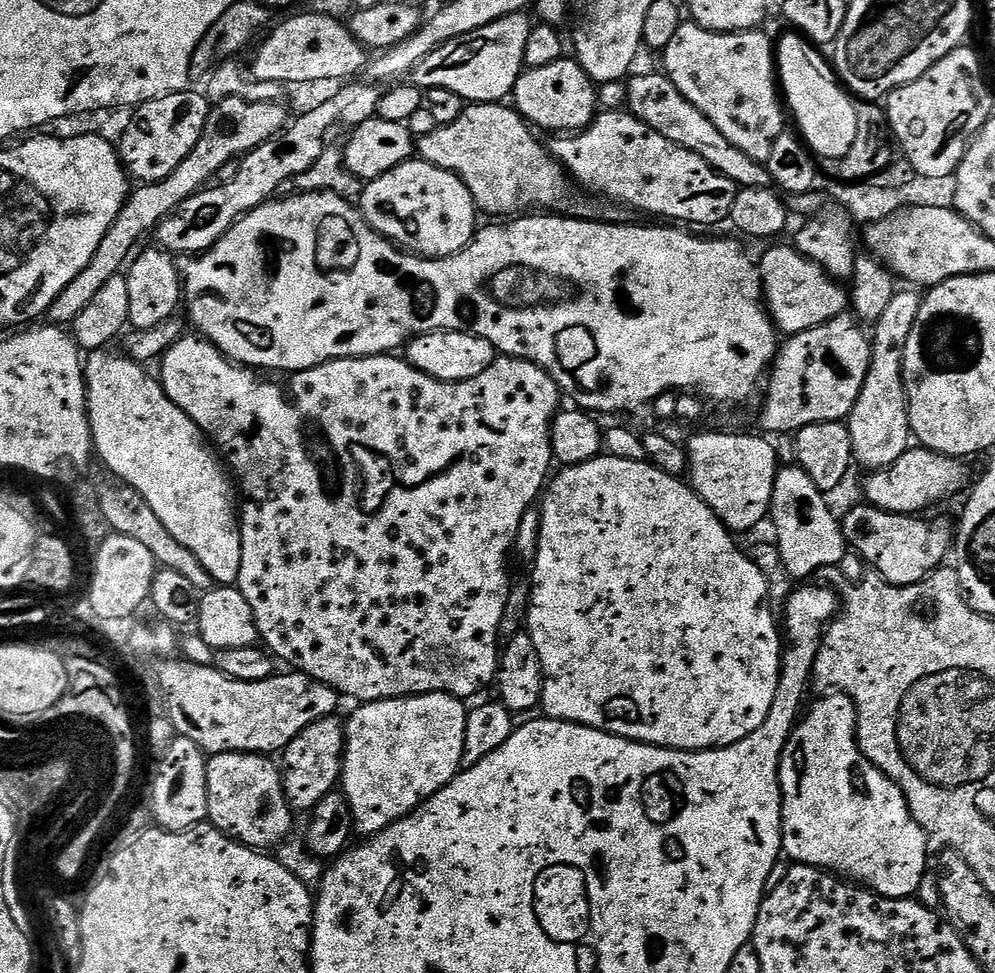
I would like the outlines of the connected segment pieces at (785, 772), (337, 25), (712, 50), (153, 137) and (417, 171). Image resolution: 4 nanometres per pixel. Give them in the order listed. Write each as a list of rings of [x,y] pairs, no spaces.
[[[828,694],[825,700],[820,700],[812,709],[809,707],[803,713],[802,719],[792,729],[790,738],[780,755],[780,794],[784,806],[784,817],[782,818],[782,834],[784,843],[782,852],[785,857],[789,856],[789,861],[798,864],[808,864],[812,868],[822,868],[825,872],[831,872],[840,878],[847,878],[857,885],[863,886],[869,892],[875,892],[878,896],[885,896],[891,900],[906,900],[917,895],[919,883],[930,868],[930,858],[928,862],[928,852],[930,853],[930,841],[922,826],[918,826],[916,819],[910,814],[906,798],[897,784],[878,766],[874,766],[860,753],[860,743],[856,740],[856,707],[849,696],[843,694]]]
[[[306,10],[301,16],[292,16],[278,24],[263,37],[264,45],[257,50],[252,68],[250,64],[250,72],[255,79],[274,81],[281,86],[320,84],[323,80],[348,82],[365,71],[369,53],[354,38],[343,19]]]
[[[680,24],[678,31],[674,33],[674,39],[670,41],[670,46],[662,49],[662,56],[664,56],[663,71],[674,82],[674,86],[678,86],[680,93],[690,102],[694,102],[694,106],[698,106],[698,110],[702,110],[702,114],[706,114],[706,118],[710,118],[710,122],[714,122],[714,126],[718,126],[718,131],[722,133],[722,138],[727,138],[729,142],[734,142],[734,146],[738,146],[738,150],[742,150],[742,154],[750,154],[750,158],[754,158],[758,162],[767,162],[770,158],[770,150],[774,150],[774,142],[780,137],[780,133],[785,131],[786,124],[784,124],[783,114],[780,113],[782,100],[778,95],[778,72],[774,67],[774,44],[773,41],[768,41],[768,36],[764,33],[764,30],[711,32],[697,24]]]
[[[192,91],[147,100],[133,111],[130,126],[126,126],[118,141],[120,162],[133,181],[153,184],[162,182],[162,178],[170,178],[170,174],[174,174],[174,170],[178,170],[192,153],[194,146],[198,146],[198,138],[202,138],[210,111],[210,100],[207,95],[204,97],[202,93]]]
[[[411,158],[367,181],[358,207],[364,221],[380,236],[417,256],[453,256],[462,251],[478,231],[478,209],[470,190],[466,190],[453,172],[419,158]]]

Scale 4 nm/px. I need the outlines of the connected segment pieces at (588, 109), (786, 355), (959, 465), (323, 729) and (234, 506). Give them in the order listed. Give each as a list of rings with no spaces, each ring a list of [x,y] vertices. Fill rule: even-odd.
[[[565,58],[550,62],[550,66],[524,70],[512,91],[511,99],[516,111],[541,133],[575,134],[584,131],[598,115],[596,91],[597,85],[584,73],[582,66],[575,59]]]
[[[845,314],[797,336],[789,336],[779,345],[766,376],[768,393],[760,416],[765,433],[795,434],[814,423],[847,421],[866,382],[872,357],[869,333],[863,331],[856,316]]]
[[[923,446],[909,447],[902,458],[898,458],[898,462],[869,475],[872,477],[864,484],[863,499],[873,508],[881,508],[884,512],[893,512],[899,516],[923,513],[923,508],[928,508],[955,492],[963,493],[969,487],[968,468],[964,464],[967,463],[963,459],[943,456],[942,453],[931,452]]]
[[[339,715],[322,717],[301,733],[282,751],[282,775],[284,793],[297,813],[307,813],[326,794],[330,794],[341,783],[344,771],[344,730],[346,727]]]
[[[112,351],[93,352],[86,360],[88,421],[92,423],[95,455],[116,475],[113,477],[117,481],[127,484],[146,498],[150,510],[162,518],[162,526],[166,526],[166,530],[170,530],[170,534],[174,534],[174,538],[178,538],[178,542],[182,542],[182,546],[186,546],[186,550],[190,550],[194,558],[206,566],[217,585],[235,585],[242,566],[242,538],[238,500],[232,497],[234,484],[225,465],[218,459],[199,426],[181,408],[174,406],[174,402],[170,402],[159,379],[155,375],[148,376],[149,369],[131,356]]]

